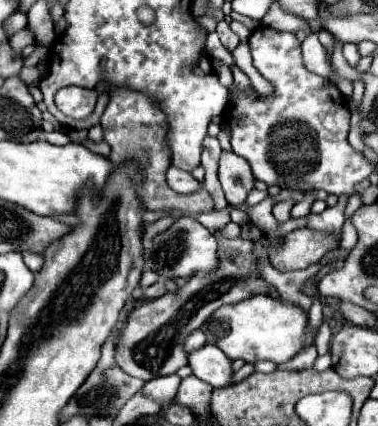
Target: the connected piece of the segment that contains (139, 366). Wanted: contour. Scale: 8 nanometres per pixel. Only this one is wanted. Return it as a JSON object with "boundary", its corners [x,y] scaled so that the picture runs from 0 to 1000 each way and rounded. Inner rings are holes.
{"boundary":[[[566,542],[566,552],[577,561],[577,627],[566,636],[513,646],[481,678],[439,688],[407,707],[386,707],[344,735],[344,749],[333,754],[333,768],[323,772],[323,786],[307,805],[307,847],[339,880],[397,894],[413,885],[455,880],[476,862],[497,857],[487,796],[508,777],[529,772],[545,744],[556,744],[577,721],[598,711],[630,711],[683,688],[741,702],[730,674],[704,664],[677,631],[683,608],[672,599],[672,566],[651,566],[635,556],[593,561],[582,542]]]}

